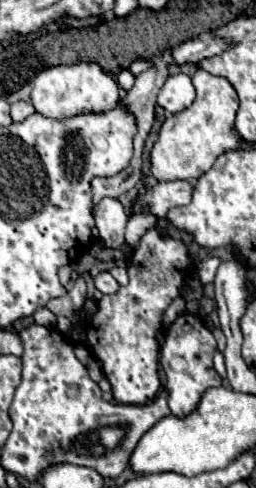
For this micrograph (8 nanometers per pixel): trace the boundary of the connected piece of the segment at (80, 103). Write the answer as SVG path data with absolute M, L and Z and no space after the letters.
M79 64L61 65L43 72L39 72L33 80L33 90L31 90L31 104L33 108L47 116L47 118L71 118L83 112L107 112L115 108L119 102L119 88L117 82L105 74L97 64Z

